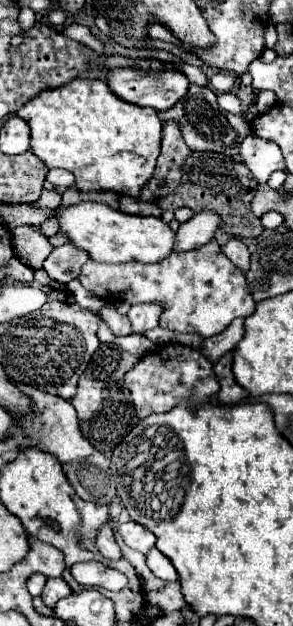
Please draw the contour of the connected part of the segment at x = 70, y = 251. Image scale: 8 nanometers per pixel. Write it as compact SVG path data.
M63 244L59 248L55 248L45 264L43 264L43 270L49 274L49 278L61 282L61 284L69 284L71 280L75 280L81 272L81 266L87 262L87 254L83 250L77 250L75 246L69 246Z

